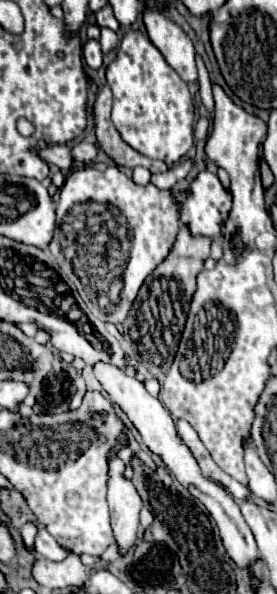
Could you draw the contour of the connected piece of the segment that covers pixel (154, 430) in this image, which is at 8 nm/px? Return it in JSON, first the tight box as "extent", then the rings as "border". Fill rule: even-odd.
{"extent":[95,363,261,569],"border":[[[99,363],[95,367],[95,377],[99,379],[99,383],[103,385],[103,389],[107,391],[109,399],[121,407],[121,411],[129,417],[129,421],[135,425],[135,429],[139,431],[143,443],[167,465],[167,469],[175,475],[175,479],[199,501],[205,505],[205,509],[209,511],[209,515],[213,517],[213,521],[219,527],[219,535],[223,541],[223,547],[227,551],[227,555],[235,561],[235,565],[239,569],[249,569],[255,561],[261,559],[259,551],[257,551],[257,543],[253,539],[253,533],[249,531],[239,505],[235,503],[235,499],[213,479],[205,477],[197,459],[193,457],[191,449],[183,443],[183,439],[177,435],[175,423],[171,419],[171,413],[163,407],[163,403],[155,397],[151,397],[147,393],[147,389],[143,387],[141,381],[137,381],[135,377],[127,375],[125,371],[117,369],[117,367],[105,367],[105,363]]]}

